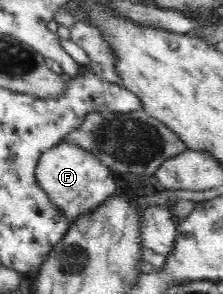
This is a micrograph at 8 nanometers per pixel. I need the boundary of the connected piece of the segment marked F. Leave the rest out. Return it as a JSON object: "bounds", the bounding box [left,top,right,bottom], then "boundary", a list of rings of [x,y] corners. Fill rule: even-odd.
{"bounds":[35,141,117,223],"boundary":[[[63,141],[39,158],[35,172],[39,186],[47,193],[54,206],[72,219],[70,223],[89,214],[112,196],[117,188],[114,175],[100,163],[95,154]]]}

